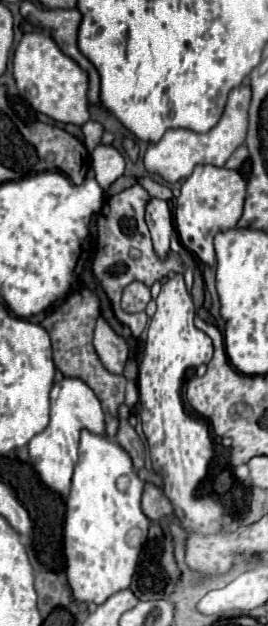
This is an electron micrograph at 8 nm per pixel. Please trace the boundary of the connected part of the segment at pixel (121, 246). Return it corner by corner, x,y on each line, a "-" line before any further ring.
136,183
130,189
124,189
122,193
112,195
106,201
106,205
102,207
102,211
98,215
98,251
96,251
96,259
92,265
92,273
98,279
98,283
102,285
102,289
106,291
116,319
122,325
128,325
134,337
138,337
144,331
148,317
146,317
146,313
130,315
120,309
122,289
132,281
142,281
144,285
150,287
154,281
160,281
162,277
166,277
170,271
184,273
184,265
176,253
168,253
166,259
160,259
154,253
152,241
150,241
150,231
144,223
146,199
150,199
150,195

